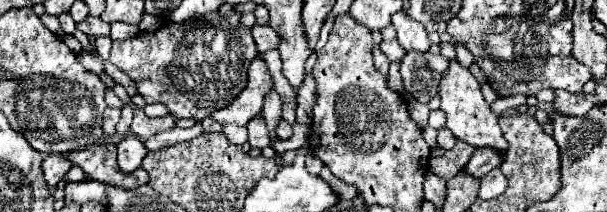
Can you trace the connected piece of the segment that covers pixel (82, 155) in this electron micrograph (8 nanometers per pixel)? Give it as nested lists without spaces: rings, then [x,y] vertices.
[[[94,144],[84,150],[66,152],[64,158],[70,158],[72,166],[80,166],[90,180],[98,180],[104,184],[114,184],[118,188],[138,188],[148,182],[148,174],[144,168],[134,170],[134,174],[122,174],[116,164],[116,146],[114,144]]]

